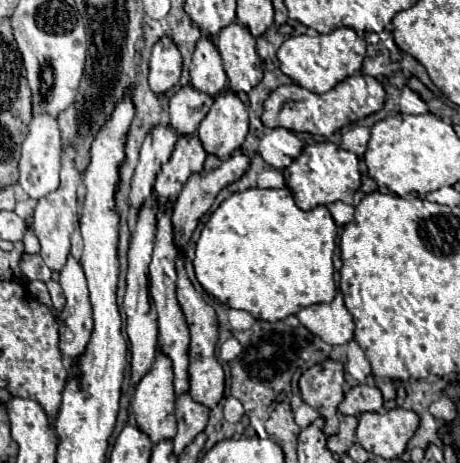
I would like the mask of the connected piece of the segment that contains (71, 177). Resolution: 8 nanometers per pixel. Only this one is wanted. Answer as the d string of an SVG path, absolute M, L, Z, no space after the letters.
M63 147L61 155L61 183L57 191L51 191L43 199L39 199L35 207L35 235L39 237L41 243L41 257L45 265L51 271L61 271L65 267L65 261L69 257L69 247L71 247L71 233L77 229L77 219L79 219L79 205L77 205L77 183L79 183L79 173L73 167L73 147Z

